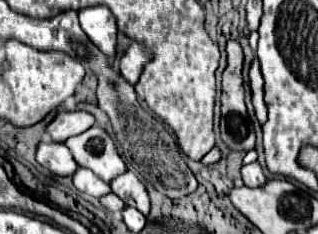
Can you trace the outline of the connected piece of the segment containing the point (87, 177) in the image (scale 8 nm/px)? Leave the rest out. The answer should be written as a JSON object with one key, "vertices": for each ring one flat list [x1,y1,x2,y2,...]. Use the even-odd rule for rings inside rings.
{"vertices":[[79,167,79,169,73,173,73,185,75,185,79,191,83,191,83,193,87,193,87,195,93,195,93,197,103,197,103,195,111,193,109,183,105,183,105,181,99,179,93,171,83,169,83,167]]}

